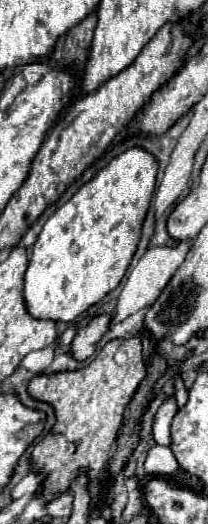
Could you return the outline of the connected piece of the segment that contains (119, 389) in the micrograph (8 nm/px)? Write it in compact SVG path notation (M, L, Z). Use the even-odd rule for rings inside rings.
M132 336L110 340L96 354L96 358L80 370L38 374L30 380L30 396L50 402L56 410L56 424L52 432L32 452L34 470L44 472L46 476L44 494L48 500L58 496L60 492L68 492L66 486L70 486L70 478L74 478L74 470L78 470L78 466L90 466L90 478L94 478L94 486L90 486L90 492L94 494L94 500L100 498L102 472L108 466L110 450L124 420L126 404L134 396L144 376L146 367L142 360L142 342L138 336ZM118 350L126 352L128 360L124 364L116 364L114 360L114 354Z

